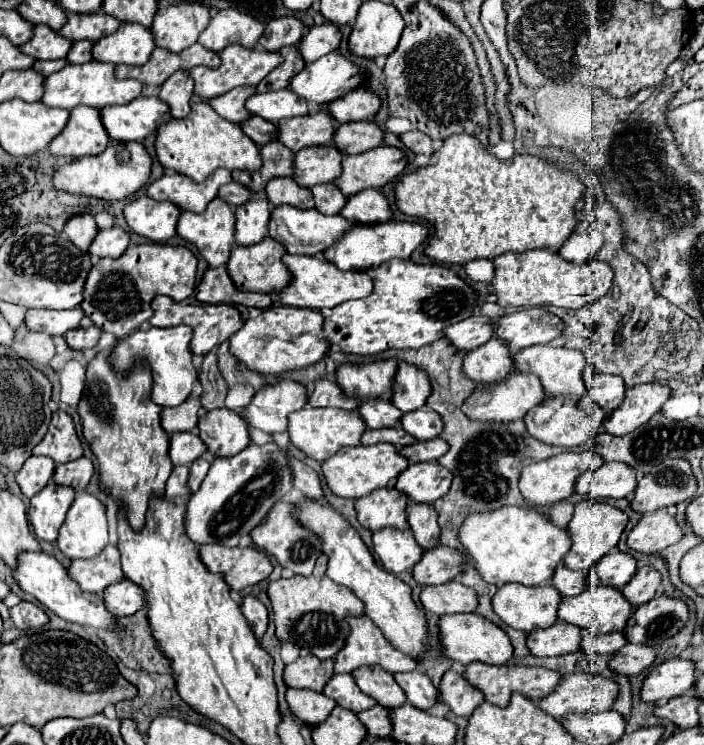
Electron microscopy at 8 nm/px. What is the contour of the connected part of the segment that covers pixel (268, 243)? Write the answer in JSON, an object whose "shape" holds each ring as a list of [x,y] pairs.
{"shape":[[[269,236],[253,246],[233,246],[227,262],[227,272],[241,292],[277,292],[289,284],[289,270],[281,262],[283,254],[285,248],[281,248],[281,244]]]}

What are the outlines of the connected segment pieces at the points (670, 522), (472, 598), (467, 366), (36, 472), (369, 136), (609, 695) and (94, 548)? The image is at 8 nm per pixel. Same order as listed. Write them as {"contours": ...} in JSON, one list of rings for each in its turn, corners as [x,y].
{"contours":[[[[657,510],[641,516],[637,526],[627,536],[627,546],[635,552],[653,554],[679,542],[681,536],[683,532],[675,518],[667,510]]],[[[459,582],[425,586],[419,594],[419,600],[427,612],[433,612],[437,616],[455,612],[475,612],[477,608],[477,594],[473,592],[473,588],[467,588]]],[[[491,338],[483,346],[471,350],[463,358],[463,374],[475,384],[495,384],[507,378],[513,360],[505,342]]],[[[31,456],[23,464],[23,468],[17,472],[17,484],[19,484],[21,492],[27,498],[31,498],[47,486],[53,472],[55,472],[55,462],[53,460],[49,460],[47,456]]],[[[371,120],[345,122],[345,124],[339,124],[335,128],[333,142],[335,142],[335,148],[339,152],[343,152],[345,156],[361,154],[361,152],[367,152],[371,148],[381,146],[383,130]]],[[[569,674],[561,678],[549,696],[537,700],[537,706],[561,720],[567,714],[609,710],[615,698],[617,684],[613,680],[593,674]]],[[[77,494],[63,526],[59,528],[59,550],[75,558],[93,558],[109,544],[105,506],[91,494]]]]}

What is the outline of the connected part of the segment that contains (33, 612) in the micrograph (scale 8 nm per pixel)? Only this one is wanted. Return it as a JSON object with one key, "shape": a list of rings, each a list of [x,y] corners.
{"shape":[[[19,602],[17,606],[9,608],[9,614],[13,618],[13,624],[15,628],[24,631],[39,630],[41,626],[45,626],[49,622],[47,614],[43,612],[43,608],[39,608],[37,604],[33,602]]]}

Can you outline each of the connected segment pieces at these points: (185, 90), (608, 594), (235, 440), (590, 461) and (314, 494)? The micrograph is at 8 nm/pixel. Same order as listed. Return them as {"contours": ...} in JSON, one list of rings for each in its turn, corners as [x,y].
{"contours":[[[[179,70],[161,86],[159,98],[171,108],[171,118],[187,118],[191,112],[189,108],[191,94],[193,94],[193,80],[189,78],[187,72]]],[[[597,586],[597,588],[585,588],[581,594],[571,596],[571,598],[563,598],[557,610],[557,618],[579,626],[581,630],[589,630],[591,634],[609,634],[609,632],[621,632],[631,616],[633,608],[631,604],[623,598],[623,594],[617,588],[611,586]]],[[[227,408],[207,412],[203,418],[199,418],[197,430],[201,440],[205,440],[207,450],[219,458],[235,456],[249,446],[247,422],[237,412]]],[[[563,452],[559,456],[529,464],[523,468],[519,478],[519,490],[523,498],[533,506],[549,506],[555,502],[561,502],[573,494],[573,486],[579,474],[585,470],[597,470],[603,464],[601,456],[595,456],[595,452]]],[[[291,458],[289,466],[293,472],[293,486],[297,490],[301,490],[303,496],[309,496],[311,500],[321,500],[323,490],[319,486],[319,476],[307,464],[303,464],[297,458]]]]}

